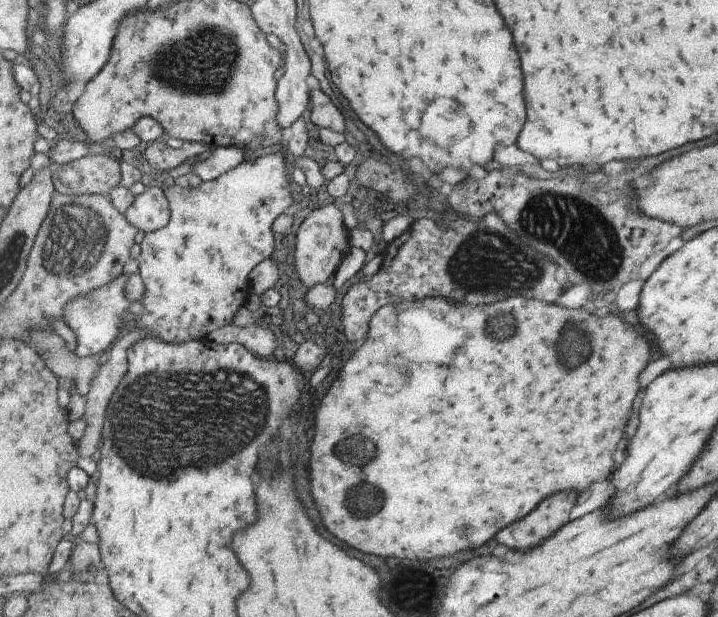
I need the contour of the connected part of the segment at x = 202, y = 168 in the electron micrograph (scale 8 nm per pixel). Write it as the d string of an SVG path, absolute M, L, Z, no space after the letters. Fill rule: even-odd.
M241 146L222 147L219 152L205 160L191 159L192 170L203 181L217 180L219 176L237 168L245 160L245 152ZM193 160L195 161L193 164Z

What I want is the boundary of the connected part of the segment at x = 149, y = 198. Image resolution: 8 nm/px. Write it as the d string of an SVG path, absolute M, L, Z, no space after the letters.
M148 186L136 196L126 215L129 224L147 233L165 228L171 222L172 212L165 191L161 187Z

